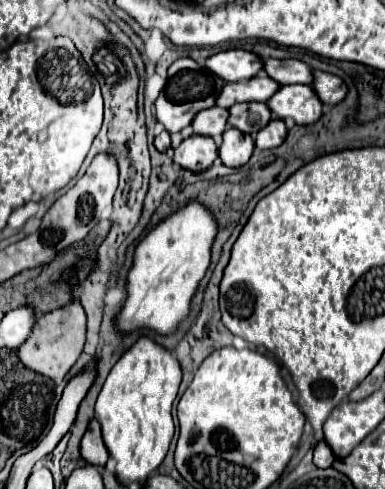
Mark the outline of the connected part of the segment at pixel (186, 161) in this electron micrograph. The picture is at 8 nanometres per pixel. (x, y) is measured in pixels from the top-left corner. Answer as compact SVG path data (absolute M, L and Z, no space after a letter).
M189 136L173 150L173 162L191 172L207 170L217 158L217 144L209 136Z

